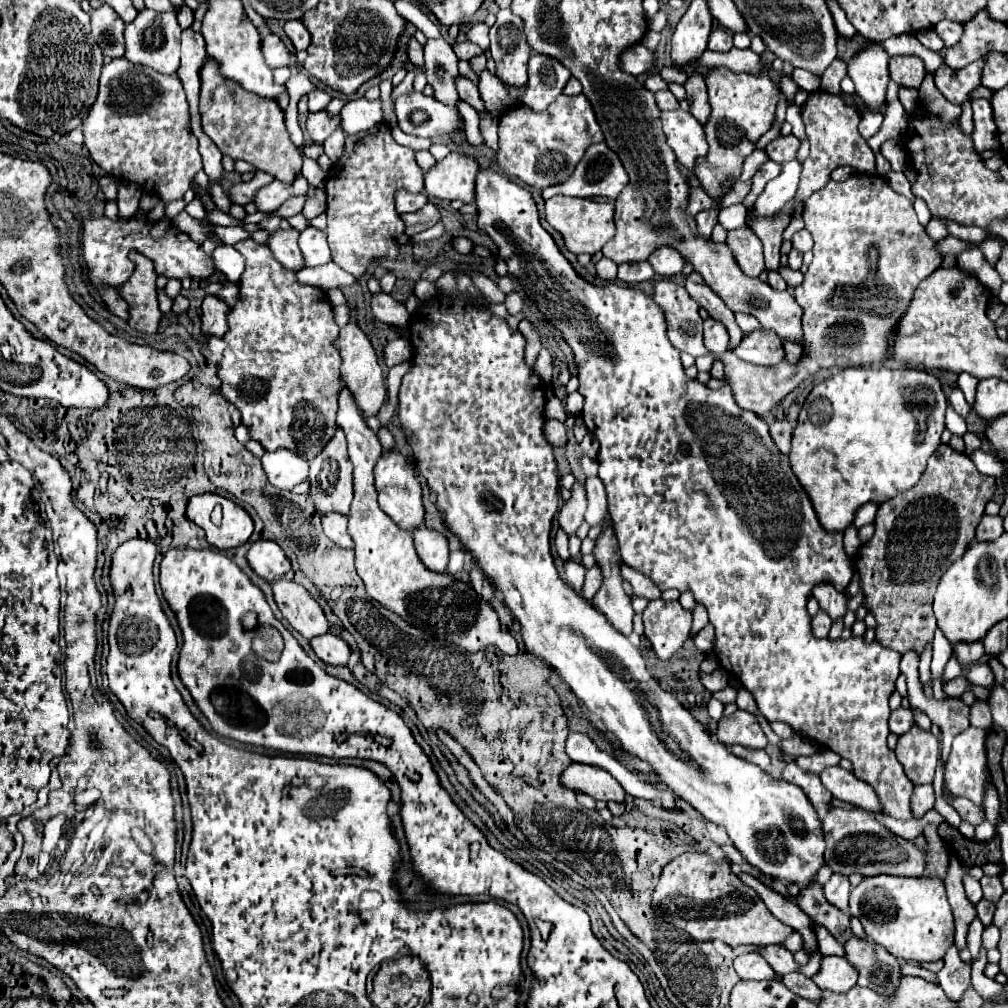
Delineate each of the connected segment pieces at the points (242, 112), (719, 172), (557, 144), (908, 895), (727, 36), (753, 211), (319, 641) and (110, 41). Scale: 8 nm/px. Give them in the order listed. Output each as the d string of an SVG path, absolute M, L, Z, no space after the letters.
M205 60L205 68L201 68L199 112L205 134L225 156L231 156L233 160L245 160L257 170L265 170L283 182L293 182L295 174L301 170L301 154L289 140L285 114L277 100L261 98L243 90L241 84L225 80L225 76L219 74L217 60Z
M771 52L761 54L761 74L757 76L749 72L733 74L727 68L713 68L705 76L711 116L703 128L705 128L709 152L697 158L693 174L699 178L703 192L707 192L711 198L723 198L731 192L731 186L725 182L739 180L745 158L755 150L757 140L771 128L775 120L775 108L777 108L777 100L781 98L781 92L779 86L771 80L765 60L773 64L775 56Z
M561 94L545 112L533 112L525 104L509 108L499 118L499 150L495 152L495 158L507 176L519 178L533 188L547 188L563 184L573 174L573 168L583 158L585 150L601 140L603 132L585 94Z
M871 876L851 890L849 912L857 916L865 934L889 954L905 962L937 962L955 942L955 918L939 878Z
M715 28L709 36L709 44L707 44L709 50L715 50L715 52L727 52L733 48L733 38L731 38L731 32L725 32L725 28Z
M797 160L783 164L781 174L765 186L755 204L747 210L747 224L751 224L755 218L777 216L781 208L795 196L799 186L799 174L801 174L801 164Z
M335 634L317 636L315 640L311 640L311 648L325 664L331 664L331 666L347 666L349 664L351 648L343 638L335 636Z
M109 4L91 12L91 34L101 46L105 58L123 56L123 28L123 20Z

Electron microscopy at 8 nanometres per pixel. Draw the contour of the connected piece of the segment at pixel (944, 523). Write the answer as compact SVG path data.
M941 444L937 452L929 458L927 470L923 472L919 484L879 506L875 518L875 536L869 540L869 544L859 548L859 558L855 560L855 566L861 574L865 606L873 612L877 620L875 638L881 644L901 654L911 648L921 654L923 646L933 640L933 632L937 628L937 620L933 616L933 592L937 588L937 582L943 572L953 564L953 560L961 558L965 548L973 542L975 528L983 516L985 504L993 498L993 492L995 478L981 474L967 454L953 452L953 448Z

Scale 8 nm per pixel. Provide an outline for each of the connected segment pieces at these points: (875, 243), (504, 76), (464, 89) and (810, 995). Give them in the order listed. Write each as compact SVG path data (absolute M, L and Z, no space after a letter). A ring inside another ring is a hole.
M857 172L845 182L831 180L807 198L803 220L815 244L813 262L803 284L795 288L795 300L803 308L809 362L805 366L783 362L775 368L761 368L741 360L741 370L727 370L725 374L737 404L759 416L795 390L811 370L887 360L891 356L889 332L905 314L919 282L933 274L943 260L935 242L919 224L911 200L897 194L885 178L875 174ZM849 318L859 320L849 322Z
M509 8L497 12L497 22L491 28L491 56L497 64L497 76L509 84L527 84L527 62L531 48L525 40L523 20Z
M459 74L457 80L455 80L455 84L457 84L457 92L459 92L461 100L469 102L477 112L485 110L485 108L483 108L483 102L481 102L481 96L479 96L479 90L477 90L477 86L475 86L469 78L465 78L465 76Z
M791 972L791 974L785 974L781 982L783 982L791 992L795 992L797 996L801 996L801 998L805 998L805 1000L821 1002L823 990L821 990L821 988L817 988L817 984L813 984L813 980L811 980L811 978L807 978L805 974Z

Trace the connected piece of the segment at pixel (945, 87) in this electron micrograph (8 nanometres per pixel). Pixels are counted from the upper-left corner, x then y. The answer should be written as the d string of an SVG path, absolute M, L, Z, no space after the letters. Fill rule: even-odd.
M985 58L975 60L961 70L951 70L947 64L943 64L935 72L934 82L949 102L963 106L969 100L971 92L981 86L981 68L985 68Z

